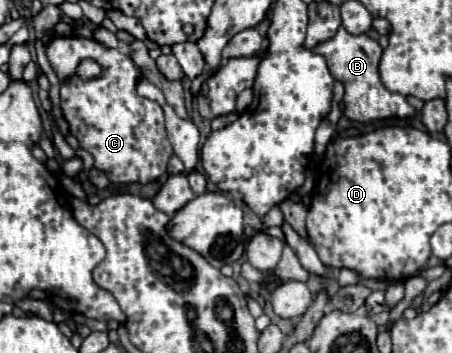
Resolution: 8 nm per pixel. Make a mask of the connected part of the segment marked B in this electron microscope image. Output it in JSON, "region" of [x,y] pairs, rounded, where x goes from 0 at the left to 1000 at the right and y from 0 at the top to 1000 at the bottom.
{"region":[[[752,79],[739,108],[704,125],[695,136],[695,147],[712,153],[721,164],[735,215],[761,238],[761,249],[765,249],[761,323],[774,340],[788,340],[788,346],[827,346],[836,334],[841,340],[863,340],[863,334],[907,340],[920,329],[920,312],[898,289],[898,278],[889,266],[872,266],[872,261],[854,255],[854,244],[841,232],[836,181],[845,164],[845,142],[841,142],[841,125],[832,113],[823,113],[819,102],[810,102],[810,96],[783,102],[783,96],[765,91],[765,79]]]}

